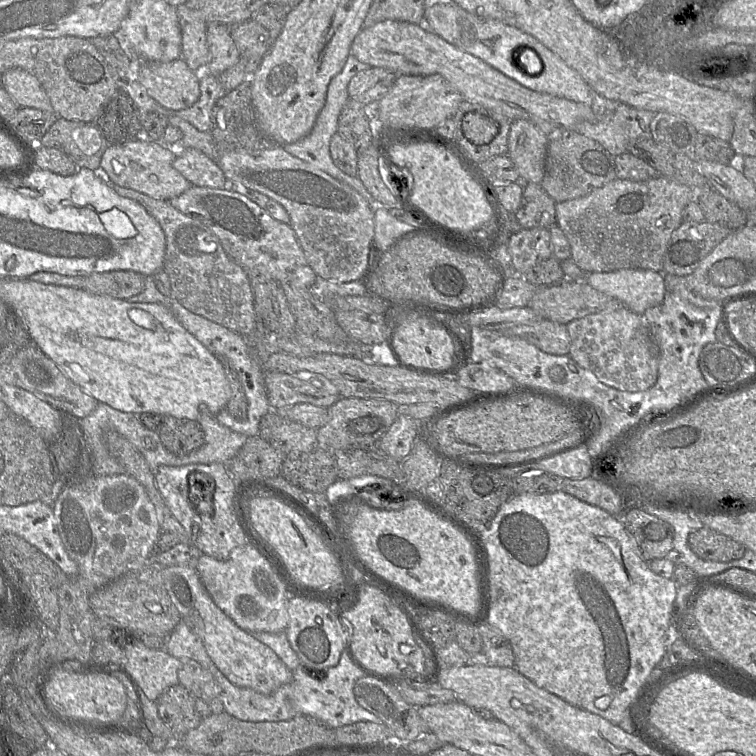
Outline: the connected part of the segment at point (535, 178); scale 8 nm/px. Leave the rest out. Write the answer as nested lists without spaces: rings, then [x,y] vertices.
[[[512,120],[507,156],[514,163],[522,183],[541,183],[548,142],[549,137],[530,121]]]

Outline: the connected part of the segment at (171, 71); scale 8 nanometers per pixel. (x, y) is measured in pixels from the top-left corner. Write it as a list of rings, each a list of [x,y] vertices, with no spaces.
[[[183,59],[171,62],[143,62],[134,79],[160,106],[171,111],[191,107],[200,96],[199,75]]]

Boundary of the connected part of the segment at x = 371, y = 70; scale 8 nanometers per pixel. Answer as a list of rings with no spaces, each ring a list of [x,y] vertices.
[[[369,67],[355,76],[348,84],[349,99],[364,105],[381,100],[392,88],[397,74],[383,67]]]

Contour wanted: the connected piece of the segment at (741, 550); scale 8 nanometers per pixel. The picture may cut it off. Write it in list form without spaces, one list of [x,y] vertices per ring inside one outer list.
[[[705,525],[689,534],[688,545],[701,559],[715,562],[740,559],[748,550],[743,544]]]

